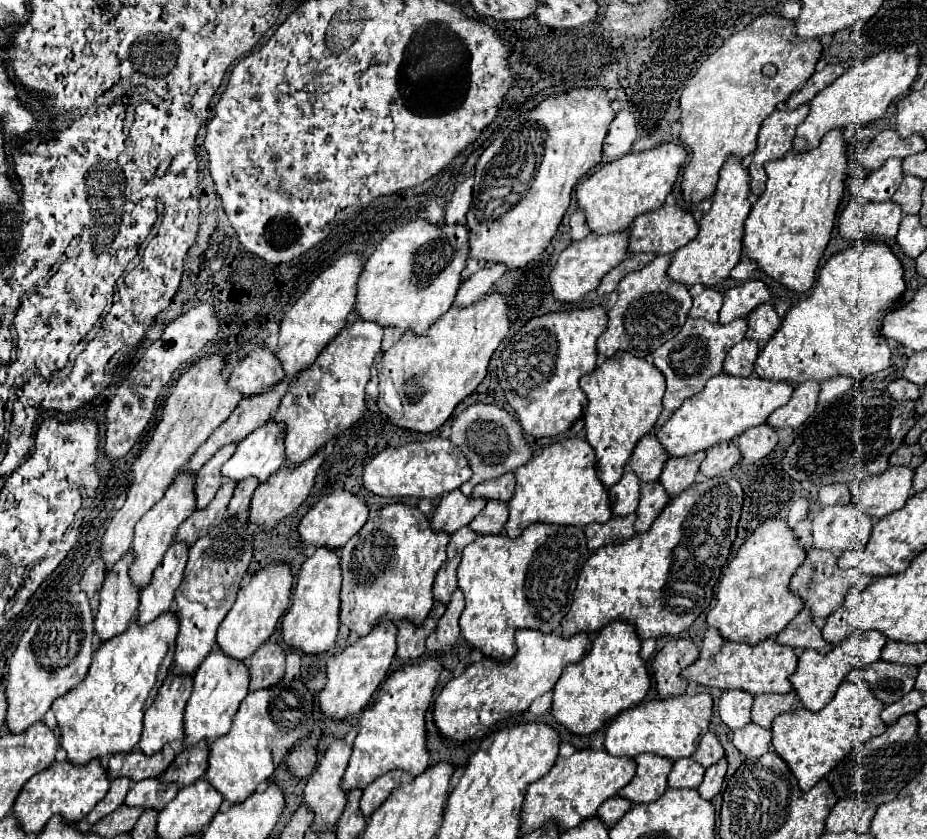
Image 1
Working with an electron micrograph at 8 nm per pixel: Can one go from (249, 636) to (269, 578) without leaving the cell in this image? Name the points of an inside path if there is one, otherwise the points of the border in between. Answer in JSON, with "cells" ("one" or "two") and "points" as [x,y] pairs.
{"cells":"one","points":[[260,606]]}

